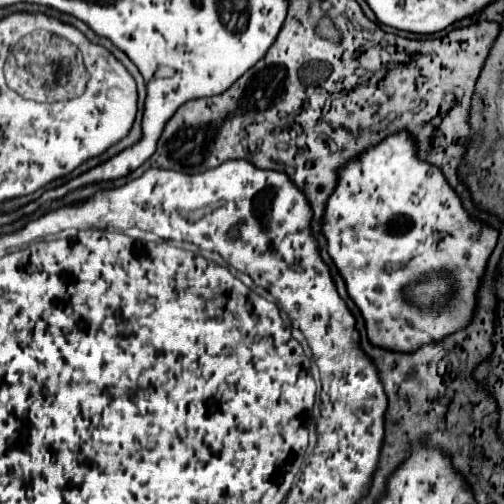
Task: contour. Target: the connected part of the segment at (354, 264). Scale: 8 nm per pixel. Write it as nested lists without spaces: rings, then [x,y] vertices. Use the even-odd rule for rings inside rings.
[[[406,130],[390,134],[380,144],[370,146],[360,158],[348,160],[342,168],[338,168],[336,188],[324,206],[322,234],[326,238],[326,252],[338,274],[344,278],[350,300],[358,306],[364,318],[370,344],[404,354],[412,354],[426,344],[440,342],[442,338],[464,330],[472,322],[476,292],[498,240],[496,228],[478,222],[464,210],[460,196],[448,184],[442,170],[418,156],[416,140]],[[430,270],[446,270],[456,280],[456,294],[440,310],[420,310],[408,304],[400,294],[404,284],[420,280]]]

